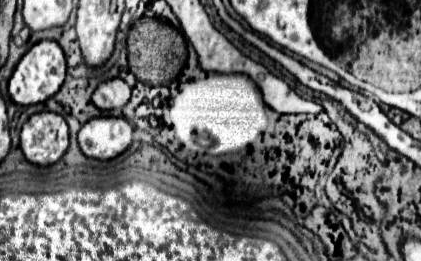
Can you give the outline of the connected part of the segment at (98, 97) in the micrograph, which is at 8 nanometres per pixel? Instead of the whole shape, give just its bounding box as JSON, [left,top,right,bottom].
[92,78,130,110]

